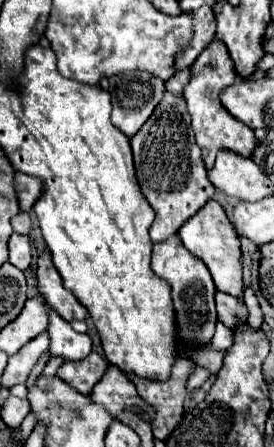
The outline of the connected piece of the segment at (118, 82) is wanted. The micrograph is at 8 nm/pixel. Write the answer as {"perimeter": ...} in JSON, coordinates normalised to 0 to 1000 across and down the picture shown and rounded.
{"perimeter":[[[464,161],[398,174],[398,206],[412,219],[405,273],[478,309],[595,224],[602,183],[536,161]]]}

